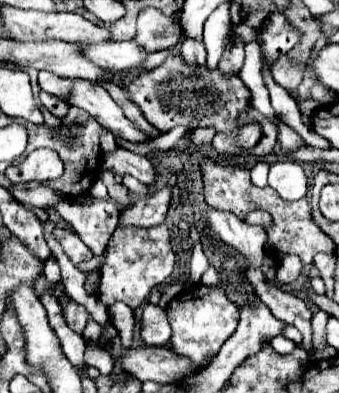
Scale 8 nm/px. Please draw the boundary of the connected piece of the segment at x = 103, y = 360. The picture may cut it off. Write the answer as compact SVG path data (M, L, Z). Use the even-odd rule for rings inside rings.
M89 344L87 346L87 350L85 350L85 362L89 364L89 366L95 366L95 368L99 368L99 372L103 374L103 376L107 376L107 374L111 374L111 370L113 370L113 358L109 356L109 352L105 350L105 348L99 348L97 344Z

